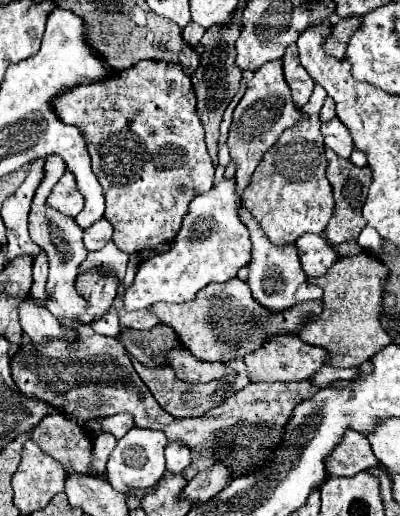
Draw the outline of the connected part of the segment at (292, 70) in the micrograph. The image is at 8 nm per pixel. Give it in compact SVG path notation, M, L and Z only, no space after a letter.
M290 45L282 57L282 63L284 63L284 77L286 77L286 83L292 91L292 101L296 107L300 105L306 105L310 95L312 95L312 89L314 89L314 81L312 77L308 75L308 71L300 65L300 59L298 59L298 49L296 45Z

